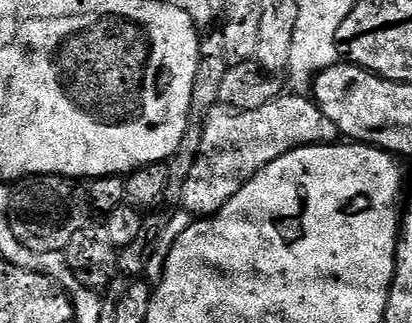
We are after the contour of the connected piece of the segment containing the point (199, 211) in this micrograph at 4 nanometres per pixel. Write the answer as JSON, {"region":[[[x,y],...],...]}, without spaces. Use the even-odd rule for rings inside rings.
{"region":[[[282,94],[267,102],[267,106],[259,106],[259,110],[246,112],[218,103],[210,110],[202,148],[183,188],[184,211],[197,218],[215,216],[228,200],[243,190],[248,180],[275,162],[275,158],[283,158],[283,154],[303,146],[334,143],[338,136],[335,122],[319,110],[316,100],[305,94]]]}

